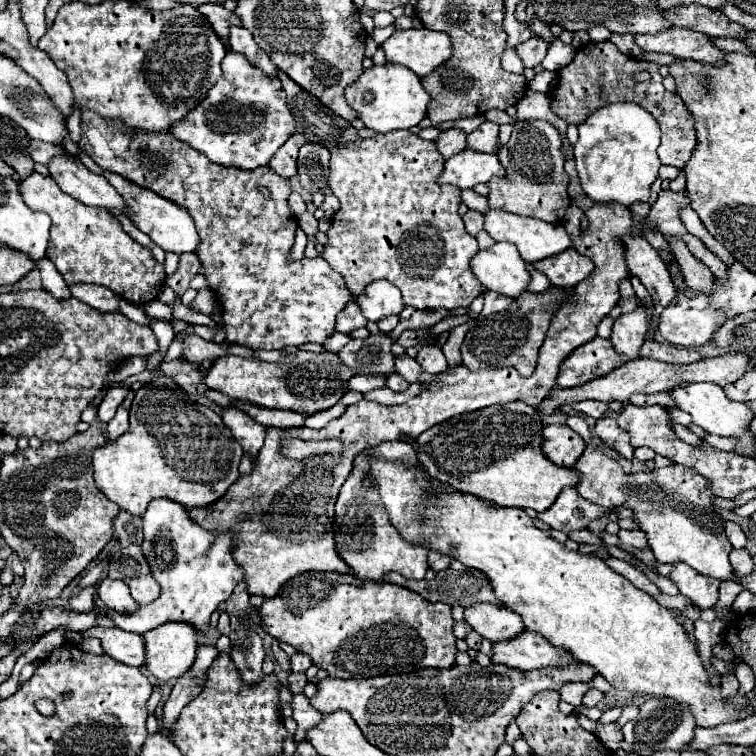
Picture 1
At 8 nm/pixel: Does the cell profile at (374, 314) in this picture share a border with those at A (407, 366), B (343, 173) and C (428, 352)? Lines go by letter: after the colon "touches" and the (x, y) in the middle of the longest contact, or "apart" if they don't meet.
A: apart
B: touches (387, 281)
C: apart

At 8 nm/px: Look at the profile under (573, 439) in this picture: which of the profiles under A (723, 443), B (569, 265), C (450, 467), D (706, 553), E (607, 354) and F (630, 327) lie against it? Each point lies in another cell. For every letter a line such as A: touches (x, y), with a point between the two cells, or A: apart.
A: apart
B: apart
C: touches (547, 457)
D: touches (582, 451)
E: apart
F: apart

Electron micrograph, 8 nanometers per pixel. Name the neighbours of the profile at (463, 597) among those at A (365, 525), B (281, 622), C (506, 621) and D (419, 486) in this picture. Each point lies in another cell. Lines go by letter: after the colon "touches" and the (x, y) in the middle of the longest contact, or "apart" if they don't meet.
A: touches (403, 576)
B: touches (417, 593)
C: touches (484, 601)
D: touches (483, 575)

